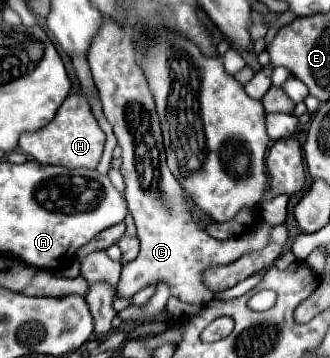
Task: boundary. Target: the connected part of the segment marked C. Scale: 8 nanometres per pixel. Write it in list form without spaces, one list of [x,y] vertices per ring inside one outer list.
[[[112,18],[102,20],[98,34],[94,36],[88,52],[94,84],[100,92],[104,114],[114,128],[118,146],[122,148],[122,176],[126,184],[126,202],[134,218],[140,252],[122,270],[118,282],[118,294],[132,298],[142,288],[164,282],[170,294],[188,304],[208,304],[214,292],[204,284],[204,272],[214,266],[226,266],[238,260],[242,254],[264,248],[270,240],[274,226],[262,222],[256,224],[250,234],[216,240],[212,238],[192,214],[192,204],[180,184],[174,180],[166,166],[166,154],[162,146],[162,132],[156,114],[154,96],[148,88],[146,76],[136,62],[136,50],[132,46],[130,32],[120,28]]]

